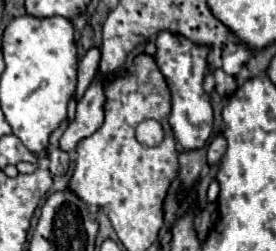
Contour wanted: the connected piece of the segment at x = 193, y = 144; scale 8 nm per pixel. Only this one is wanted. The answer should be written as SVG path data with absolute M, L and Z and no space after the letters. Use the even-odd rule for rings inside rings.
M160 32L156 38L154 60L168 82L170 104L172 104L168 114L168 124L174 132L176 142L184 150L202 148L212 134L212 104L210 104L210 96L202 88L204 76L208 72L206 56L208 56L206 46L198 46L186 40L184 36L170 36L170 32Z

